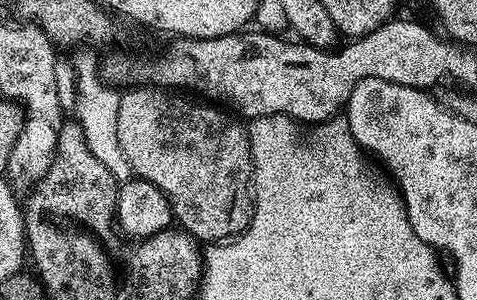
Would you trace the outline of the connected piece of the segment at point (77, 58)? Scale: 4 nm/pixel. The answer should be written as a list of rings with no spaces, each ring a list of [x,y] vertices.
[[[77,47],[72,50],[69,58],[58,60],[55,67],[55,79],[57,80],[57,95],[62,110],[66,114],[73,113],[72,120],[81,129],[83,139],[95,155],[99,163],[111,175],[116,177],[118,182],[128,181],[133,177],[133,168],[127,163],[123,151],[119,147],[117,138],[117,107],[109,101],[110,86],[99,76],[99,61],[88,53],[90,50],[85,47]]]

